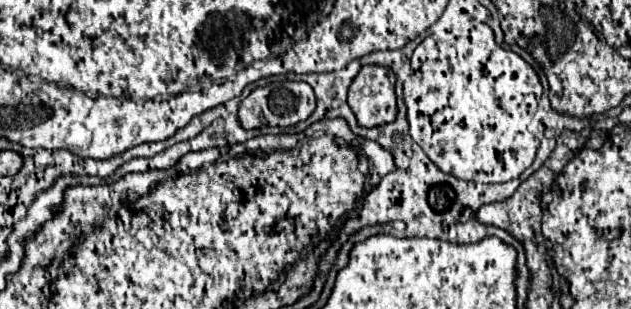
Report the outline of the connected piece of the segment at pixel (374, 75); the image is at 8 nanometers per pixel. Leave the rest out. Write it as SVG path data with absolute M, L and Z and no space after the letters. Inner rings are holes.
M363 66L349 86L349 106L359 126L373 128L395 120L395 74L383 66Z

